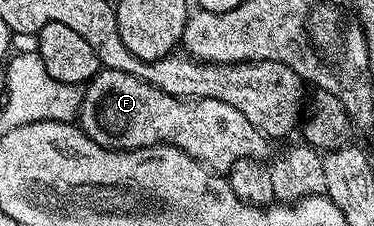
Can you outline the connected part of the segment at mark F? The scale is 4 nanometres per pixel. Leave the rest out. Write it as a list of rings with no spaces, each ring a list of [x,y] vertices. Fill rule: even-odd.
[[[100,69],[99,73],[86,83],[83,103],[79,109],[77,125],[97,144],[107,150],[140,150],[146,146],[176,146],[181,152],[193,156],[202,166],[216,172],[230,171],[231,165],[242,158],[266,159],[272,143],[233,104],[212,98],[174,98],[151,82],[141,80],[129,72]]]

